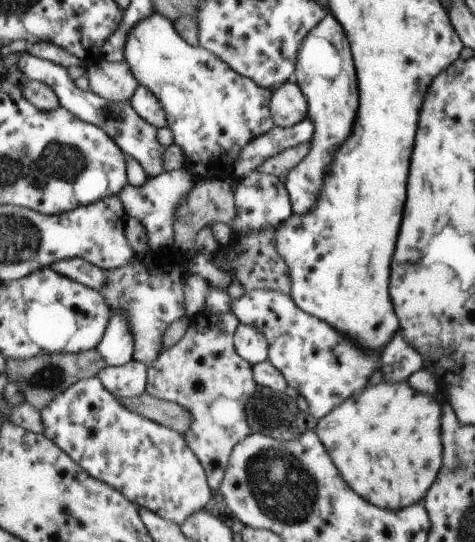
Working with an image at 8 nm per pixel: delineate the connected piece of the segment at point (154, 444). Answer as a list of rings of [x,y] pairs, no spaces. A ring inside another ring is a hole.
[[[99,377],[83,379],[72,384],[70,389],[60,393],[41,414],[48,438],[67,451],[91,476],[122,491],[131,502],[144,506],[153,514],[180,526],[210,502],[212,492],[206,484],[206,468],[191,450],[186,436],[128,410],[122,400],[108,390]]]

